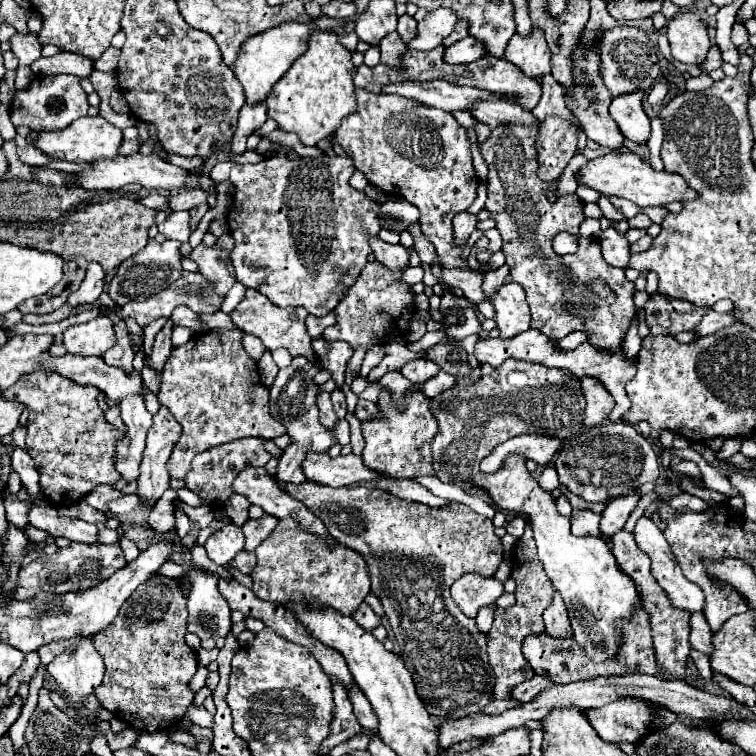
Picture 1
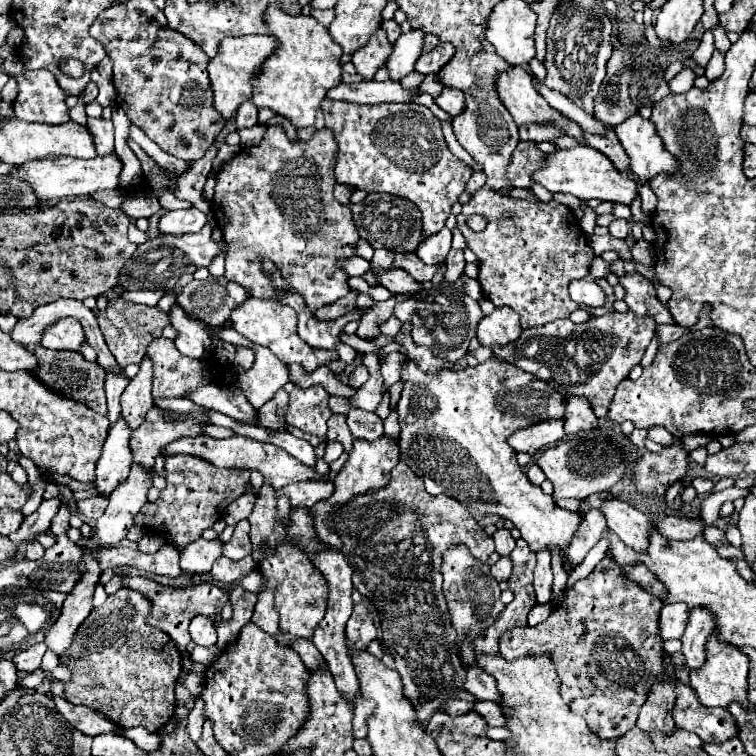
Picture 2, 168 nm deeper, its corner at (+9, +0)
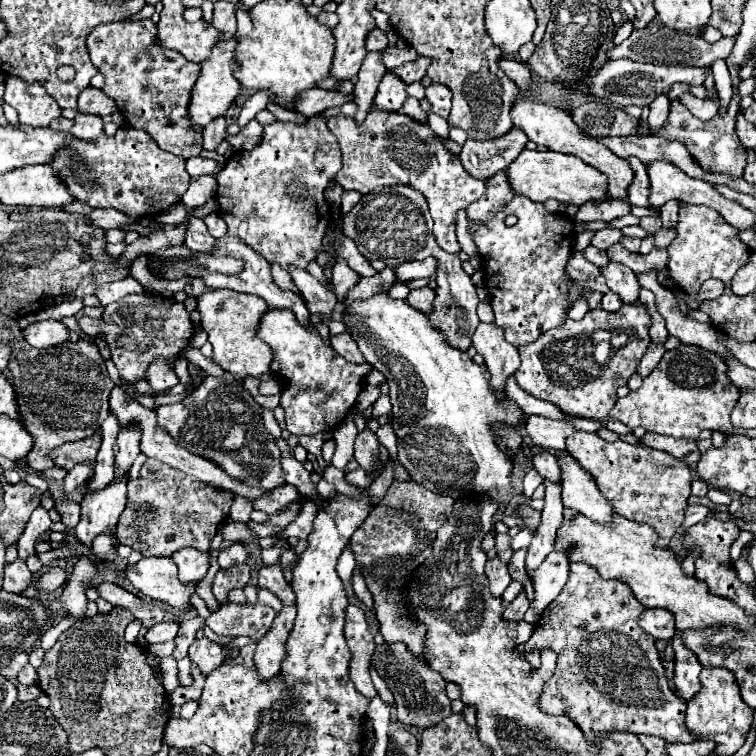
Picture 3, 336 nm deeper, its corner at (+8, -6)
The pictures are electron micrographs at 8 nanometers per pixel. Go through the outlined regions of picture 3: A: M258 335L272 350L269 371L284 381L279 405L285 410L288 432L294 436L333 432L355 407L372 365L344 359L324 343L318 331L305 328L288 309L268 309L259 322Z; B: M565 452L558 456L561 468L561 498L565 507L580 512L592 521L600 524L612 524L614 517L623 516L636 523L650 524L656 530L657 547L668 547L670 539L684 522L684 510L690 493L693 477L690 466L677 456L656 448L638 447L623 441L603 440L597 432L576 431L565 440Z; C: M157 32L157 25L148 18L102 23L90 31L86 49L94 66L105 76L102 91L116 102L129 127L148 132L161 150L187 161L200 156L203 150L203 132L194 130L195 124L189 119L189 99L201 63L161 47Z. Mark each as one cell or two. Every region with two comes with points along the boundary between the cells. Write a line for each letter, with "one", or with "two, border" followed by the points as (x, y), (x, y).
A: one
B: two, border (565, 453), (570, 454), (592, 476), (596, 486), (618, 514)
C: one

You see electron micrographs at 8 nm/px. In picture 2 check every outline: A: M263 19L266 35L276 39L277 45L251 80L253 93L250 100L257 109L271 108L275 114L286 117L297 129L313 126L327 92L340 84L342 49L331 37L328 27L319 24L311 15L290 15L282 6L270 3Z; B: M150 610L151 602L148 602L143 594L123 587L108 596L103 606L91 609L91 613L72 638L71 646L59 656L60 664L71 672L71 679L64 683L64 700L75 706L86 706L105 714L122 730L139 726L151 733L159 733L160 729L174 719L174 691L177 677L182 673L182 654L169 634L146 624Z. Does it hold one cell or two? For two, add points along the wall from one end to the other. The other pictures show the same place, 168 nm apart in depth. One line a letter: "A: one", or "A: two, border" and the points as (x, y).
A: one
B: one

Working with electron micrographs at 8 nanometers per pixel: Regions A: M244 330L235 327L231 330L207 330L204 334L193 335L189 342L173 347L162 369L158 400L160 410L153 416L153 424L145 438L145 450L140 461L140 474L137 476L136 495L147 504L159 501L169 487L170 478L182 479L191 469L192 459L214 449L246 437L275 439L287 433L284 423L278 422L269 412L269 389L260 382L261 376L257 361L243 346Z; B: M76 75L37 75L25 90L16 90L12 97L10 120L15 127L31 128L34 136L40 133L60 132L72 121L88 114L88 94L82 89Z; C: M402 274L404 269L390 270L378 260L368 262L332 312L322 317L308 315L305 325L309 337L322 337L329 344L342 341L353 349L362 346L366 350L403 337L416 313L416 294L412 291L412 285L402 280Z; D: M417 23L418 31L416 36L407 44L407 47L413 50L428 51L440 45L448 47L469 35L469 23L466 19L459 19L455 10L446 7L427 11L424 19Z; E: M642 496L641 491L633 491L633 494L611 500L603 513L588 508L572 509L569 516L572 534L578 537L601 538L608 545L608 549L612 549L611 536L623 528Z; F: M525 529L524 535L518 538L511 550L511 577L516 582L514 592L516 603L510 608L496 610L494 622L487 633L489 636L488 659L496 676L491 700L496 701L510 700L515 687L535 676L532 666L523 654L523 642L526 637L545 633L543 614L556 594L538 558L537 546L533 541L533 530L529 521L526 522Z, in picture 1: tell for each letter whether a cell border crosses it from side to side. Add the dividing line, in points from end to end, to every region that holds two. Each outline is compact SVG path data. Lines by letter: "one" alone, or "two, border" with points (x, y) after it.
A: two, border (161, 405), (169, 410), (181, 426), (181, 433), (171, 448), (165, 464), (170, 477)
B: one
C: two, border (333, 310), (335, 321), (321, 333), (321, 336)
D: two, border (459, 19), (451, 32), (442, 41), (443, 44)
E: two, border (602, 513), (599, 530), (610, 537)
F: one

